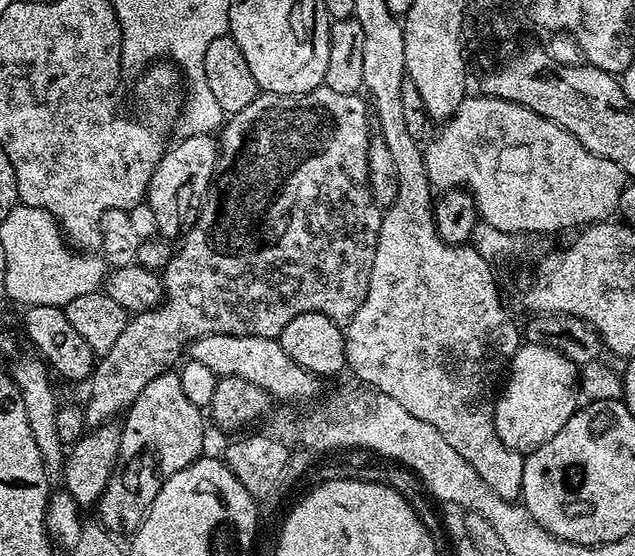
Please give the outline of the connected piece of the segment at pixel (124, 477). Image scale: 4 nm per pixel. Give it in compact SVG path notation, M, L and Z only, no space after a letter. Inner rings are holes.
M175 371L163 372L158 378L146 382L142 394L134 398L123 417L120 434L122 463L110 478L100 499L99 523L113 534L135 533L146 518L154 498L158 498L158 490L162 490L162 486L170 477L178 474L178 470L195 464L205 451L204 420L206 424L205 413L194 406L190 398L186 398Z

